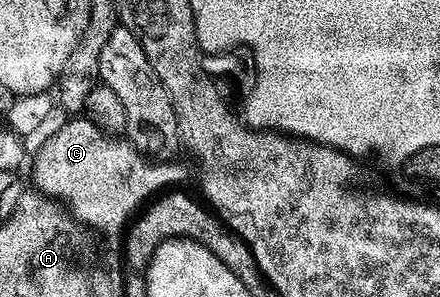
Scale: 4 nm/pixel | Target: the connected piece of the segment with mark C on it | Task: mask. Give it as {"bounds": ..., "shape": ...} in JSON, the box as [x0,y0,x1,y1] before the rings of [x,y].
{"bounds":[33,117,187,232],"shape":[[[86,117],[68,118],[66,126],[58,130],[33,159],[34,186],[65,201],[79,222],[86,223],[96,232],[122,232],[144,204],[176,185],[183,185],[181,183],[187,179],[185,164],[152,161],[126,138],[107,134]]]}

